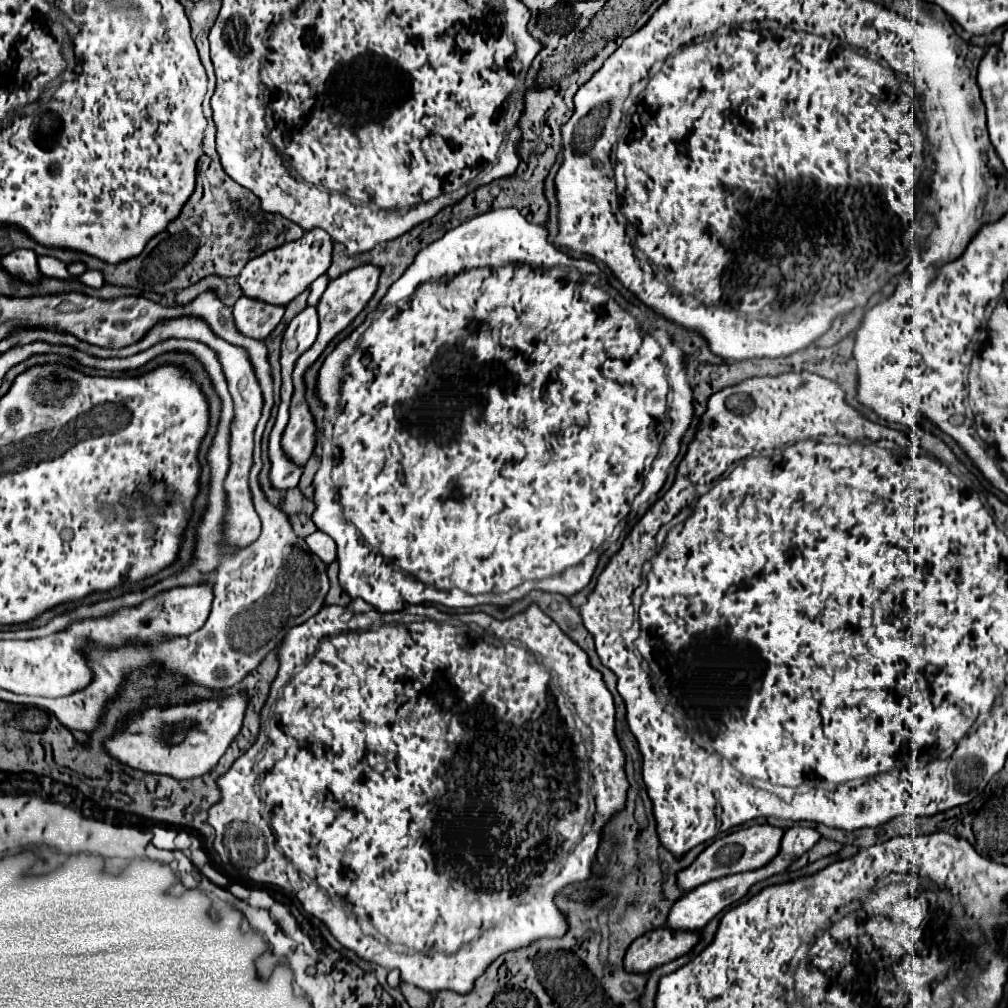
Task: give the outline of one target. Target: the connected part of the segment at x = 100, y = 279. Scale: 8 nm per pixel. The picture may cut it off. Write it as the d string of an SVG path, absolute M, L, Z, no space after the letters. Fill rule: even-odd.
M86 270L86 272L80 276L80 280L82 280L84 284L92 286L92 288L100 288L100 286L104 284L104 276L100 274L100 270Z

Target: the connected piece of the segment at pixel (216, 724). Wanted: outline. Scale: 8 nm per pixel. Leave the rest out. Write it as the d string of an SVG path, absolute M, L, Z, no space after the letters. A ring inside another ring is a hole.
M236 694L230 698L220 698L210 702L178 704L172 708L160 708L160 710L144 710L142 714L130 718L126 726L120 726L118 728L120 732L104 744L114 758L142 772L168 774L168 776L174 776L176 780L202 776L218 764L220 756L226 752L232 738L240 732L246 704L248 704L248 696ZM184 718L192 718L192 722L196 722L196 730L188 730L188 738L184 738L180 746L164 746L164 742L160 742L160 734L164 732L164 726L166 724L176 726L176 722L184 722Z

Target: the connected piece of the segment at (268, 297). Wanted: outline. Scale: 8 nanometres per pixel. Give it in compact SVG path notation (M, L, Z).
M306 230L300 240L268 250L250 260L238 276L242 292L250 298L258 298L270 304L288 304L300 292L304 292L320 274L324 274L332 260L332 238L326 230Z

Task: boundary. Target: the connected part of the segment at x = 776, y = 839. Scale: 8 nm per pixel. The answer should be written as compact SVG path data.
M754 824L750 828L742 828L742 830L736 830L728 836L722 836L722 838L714 840L696 858L696 862L692 862L692 866L688 866L688 870L680 870L680 874L676 876L676 878L680 878L680 890L690 892L696 886L704 884L704 882L710 882L714 878L756 870L756 868L768 864L778 854L782 836L784 836L782 828L776 828L776 826L770 826L770 824Z

